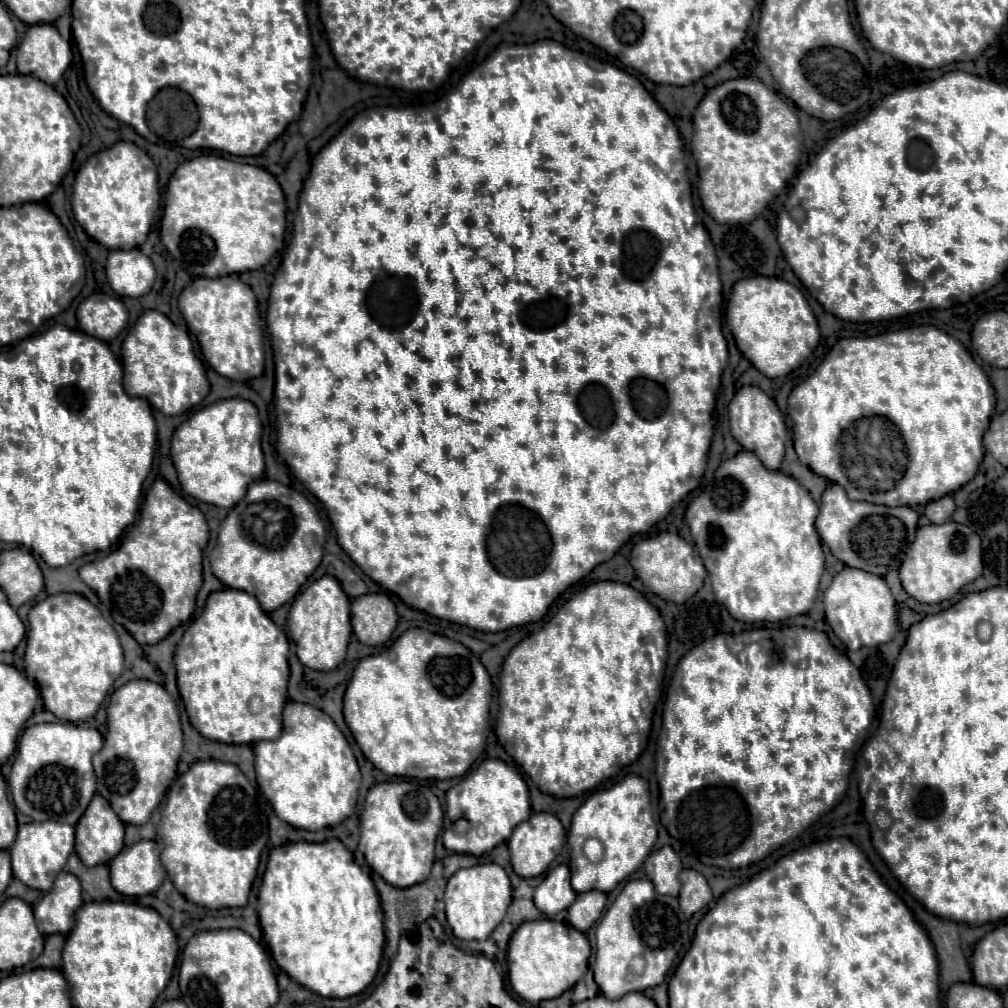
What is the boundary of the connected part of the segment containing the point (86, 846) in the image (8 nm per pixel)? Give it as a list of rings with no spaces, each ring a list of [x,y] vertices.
[[[96,794],[76,824],[76,854],[86,866],[108,864],[124,848],[124,824]]]

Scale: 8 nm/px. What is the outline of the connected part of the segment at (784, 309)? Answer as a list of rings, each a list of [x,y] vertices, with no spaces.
[[[754,276],[744,278],[734,284],[732,296],[726,306],[726,324],[734,334],[738,350],[754,364],[758,372],[762,372],[768,378],[780,378],[796,370],[817,347],[820,341],[820,331],[816,318],[802,296],[802,292],[792,286],[786,280],[780,278],[768,278],[768,276]]]

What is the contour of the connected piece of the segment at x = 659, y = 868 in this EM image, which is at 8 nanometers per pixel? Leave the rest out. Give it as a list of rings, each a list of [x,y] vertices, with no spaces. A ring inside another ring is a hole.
[[[664,846],[656,852],[650,854],[644,862],[644,872],[648,880],[654,884],[658,894],[668,894],[668,896],[678,896],[680,892],[680,882],[678,882],[678,872],[682,870],[678,854],[670,848]]]

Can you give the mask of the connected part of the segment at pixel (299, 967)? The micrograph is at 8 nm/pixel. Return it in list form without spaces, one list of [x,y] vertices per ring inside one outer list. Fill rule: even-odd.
[[[340,840],[328,842],[290,842],[270,852],[262,886],[258,892],[258,918],[276,964],[304,988],[328,996],[348,998],[366,990],[384,952],[384,912],[374,882],[354,862],[352,852]]]

